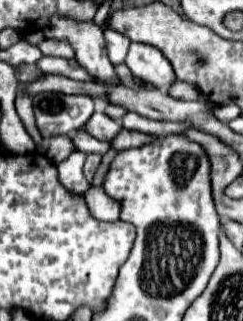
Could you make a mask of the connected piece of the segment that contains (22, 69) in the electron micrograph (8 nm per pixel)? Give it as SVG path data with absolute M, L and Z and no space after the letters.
M22 64L22 66L18 66L18 68L16 68L16 74L18 74L18 80L20 80L22 84L30 82L32 78L42 76L42 72L36 68L36 64Z

